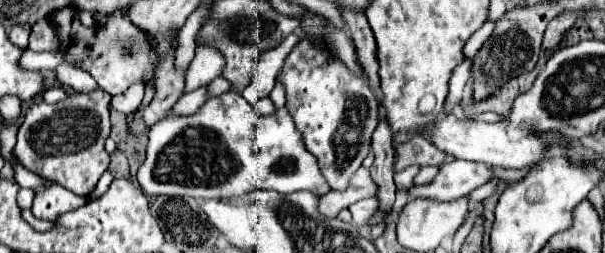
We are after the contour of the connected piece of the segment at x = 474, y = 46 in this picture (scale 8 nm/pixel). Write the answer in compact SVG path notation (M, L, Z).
M486 22L482 28L478 28L470 36L470 40L464 46L464 60L472 60L472 56L482 48L482 44L488 40L488 36L492 34L492 30L494 30L494 22Z

